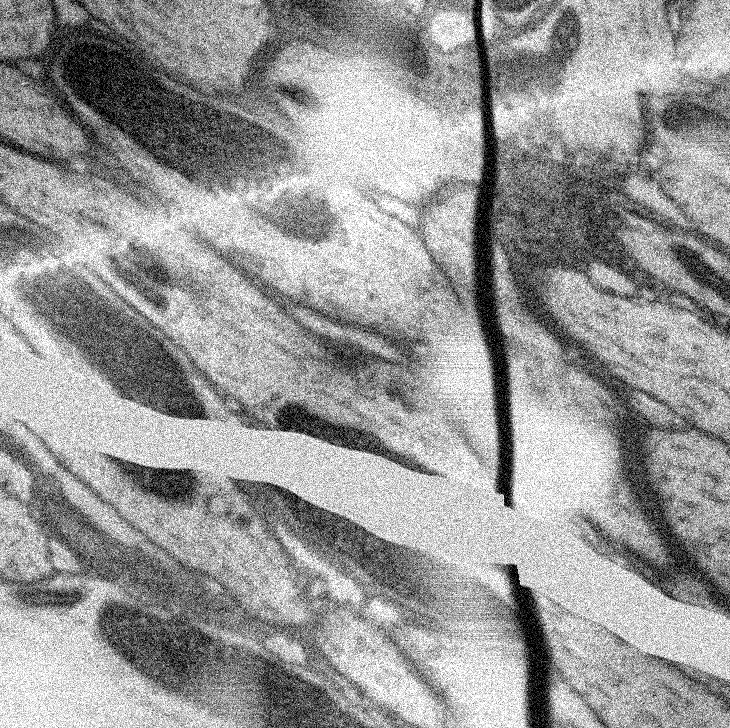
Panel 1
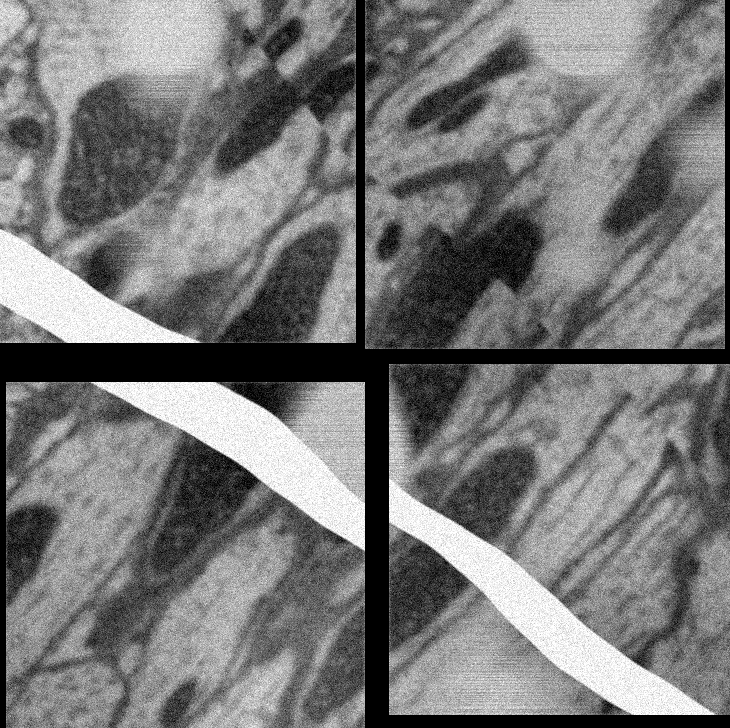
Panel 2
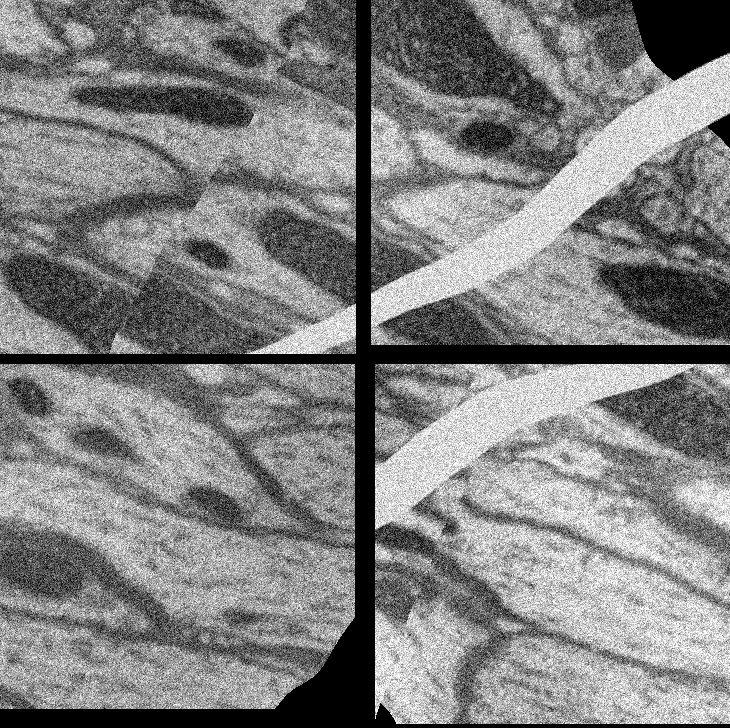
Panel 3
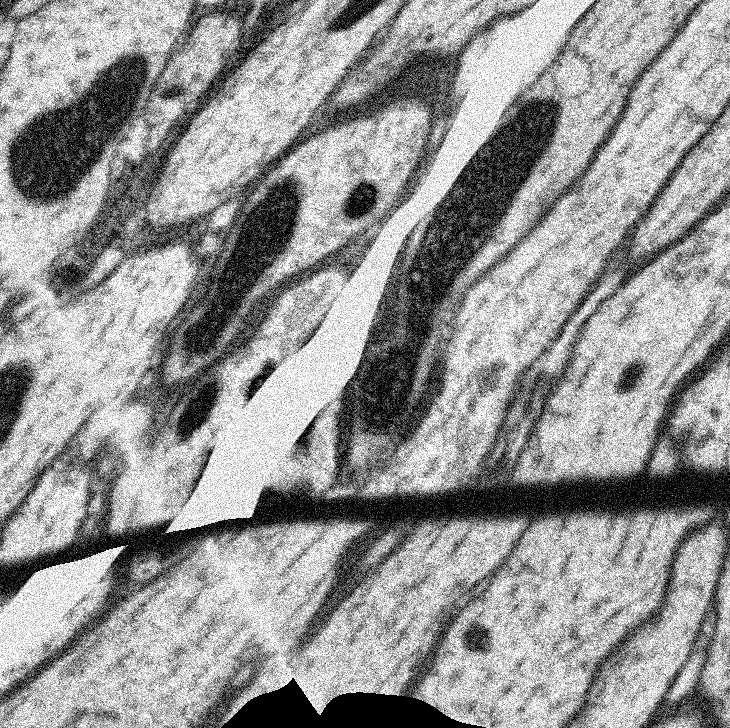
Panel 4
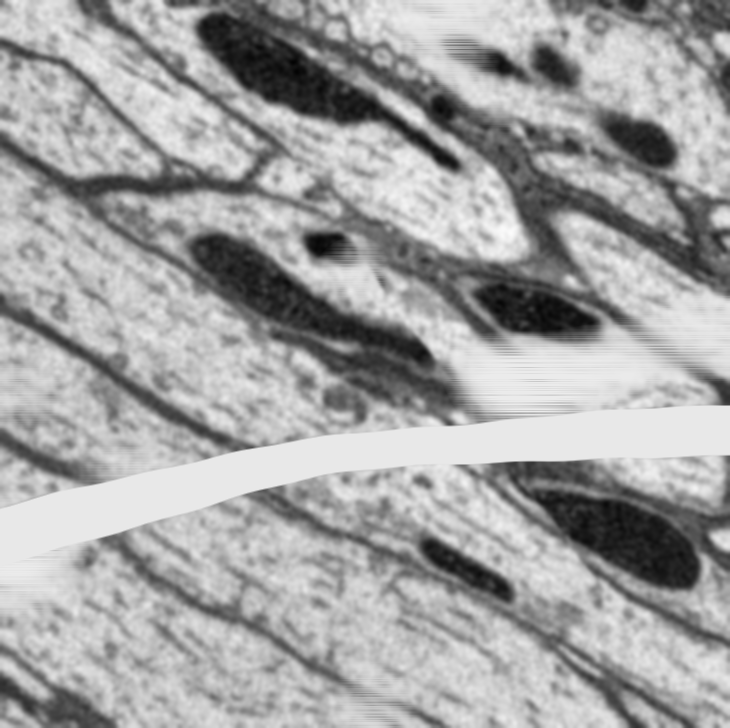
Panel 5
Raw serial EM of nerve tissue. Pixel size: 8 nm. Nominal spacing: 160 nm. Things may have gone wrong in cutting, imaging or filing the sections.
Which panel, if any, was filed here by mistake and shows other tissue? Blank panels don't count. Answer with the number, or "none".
none

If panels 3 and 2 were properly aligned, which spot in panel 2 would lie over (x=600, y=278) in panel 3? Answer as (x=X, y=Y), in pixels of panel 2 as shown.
(x=86, y=464)

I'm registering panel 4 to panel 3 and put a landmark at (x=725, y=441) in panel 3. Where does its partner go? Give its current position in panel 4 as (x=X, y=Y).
(x=350, y=472)

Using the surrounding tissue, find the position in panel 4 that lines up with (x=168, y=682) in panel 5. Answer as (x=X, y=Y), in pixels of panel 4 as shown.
(x=607, y=559)

